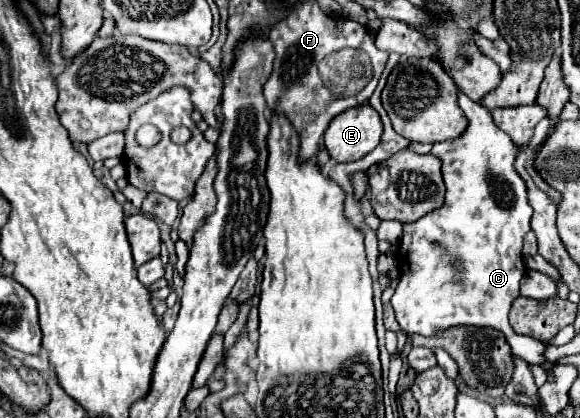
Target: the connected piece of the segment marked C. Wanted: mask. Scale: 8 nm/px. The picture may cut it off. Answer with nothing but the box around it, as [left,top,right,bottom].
[391,94,545,364]

